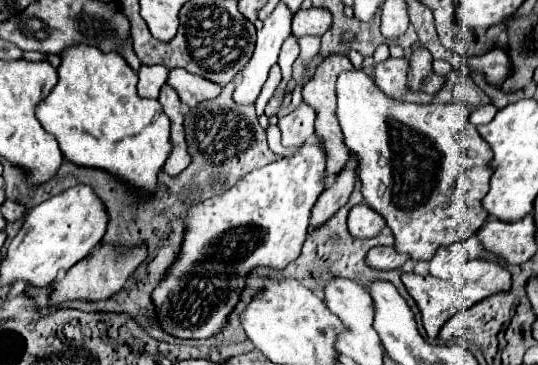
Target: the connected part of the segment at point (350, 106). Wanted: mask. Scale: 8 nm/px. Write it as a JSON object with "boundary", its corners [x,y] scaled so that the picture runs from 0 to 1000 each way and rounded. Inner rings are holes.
{"boundary":[[[652,192],[652,197],[634,197],[634,208],[626,214],[626,301],[623,301],[623,312],[626,312],[626,329],[630,329],[634,362],[641,373],[641,400],[649,405],[652,427],[664,438],[664,488],[671,499],[671,532],[675,532],[678,553],[716,597],[719,619],[727,625],[727,636],[734,647],[730,679],[738,690],[753,690],[753,696],[760,696],[764,712],[775,712],[775,718],[801,712],[805,696],[812,690],[812,679],[835,674],[835,668],[846,668],[846,663],[861,663],[864,652],[890,636],[890,625],[901,614],[901,603],[909,592],[901,581],[901,570],[894,564],[894,548],[909,526],[909,493],[913,493],[913,477],[916,477],[916,460],[913,460],[916,416],[913,416],[909,395],[894,378],[887,351],[872,334],[872,301],[864,290],[857,290],[857,285],[749,285],[749,279],[730,279],[730,268],[716,263],[678,197]]]}

